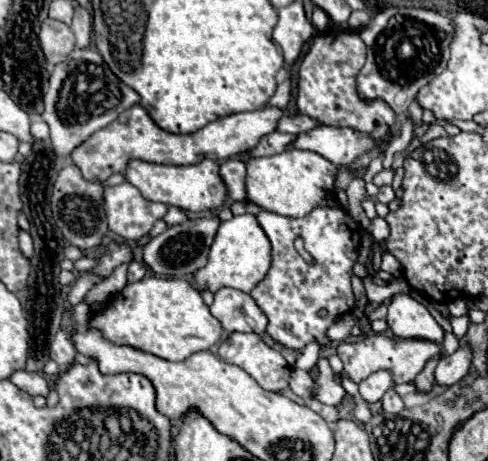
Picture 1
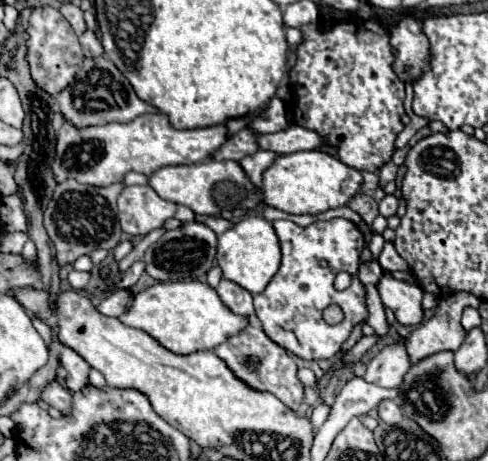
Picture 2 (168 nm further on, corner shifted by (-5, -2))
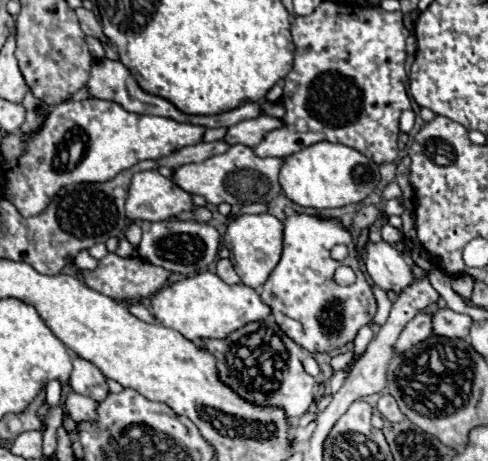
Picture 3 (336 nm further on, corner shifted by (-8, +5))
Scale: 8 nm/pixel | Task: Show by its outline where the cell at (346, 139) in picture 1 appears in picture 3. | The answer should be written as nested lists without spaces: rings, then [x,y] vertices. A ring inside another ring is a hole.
[[[262,114],[262,116],[258,116],[258,118],[242,120],[242,122],[238,122],[236,126],[230,126],[222,140],[228,142],[230,146],[234,146],[234,144],[256,146],[256,144],[260,144],[260,140],[262,140],[272,128],[280,128],[280,120]]]

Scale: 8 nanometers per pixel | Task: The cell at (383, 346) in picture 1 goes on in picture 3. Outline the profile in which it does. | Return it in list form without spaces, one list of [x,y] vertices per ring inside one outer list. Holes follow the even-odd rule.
[[[450,308],[436,310],[432,320],[434,320],[434,334],[448,338],[464,338],[472,324],[472,318],[468,314],[458,314]]]

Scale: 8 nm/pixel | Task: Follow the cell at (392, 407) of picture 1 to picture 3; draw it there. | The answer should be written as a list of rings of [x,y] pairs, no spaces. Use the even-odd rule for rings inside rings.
[[[384,392],[384,394],[380,396],[376,408],[378,408],[380,414],[382,414],[386,420],[390,420],[390,422],[400,422],[400,420],[404,420],[404,414],[400,412],[396,400],[394,400],[388,392]]]

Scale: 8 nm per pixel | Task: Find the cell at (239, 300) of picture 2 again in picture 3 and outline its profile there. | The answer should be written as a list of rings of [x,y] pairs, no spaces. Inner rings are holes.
[[[220,258],[216,266],[218,266],[216,274],[218,274],[226,284],[240,284],[240,276],[236,274],[236,270],[234,270],[234,266],[232,266],[232,262],[230,262],[228,258]]]

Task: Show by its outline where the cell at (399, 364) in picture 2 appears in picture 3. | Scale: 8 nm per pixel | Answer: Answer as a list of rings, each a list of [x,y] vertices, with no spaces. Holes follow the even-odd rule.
[[[420,312],[402,330],[402,334],[396,342],[396,350],[406,352],[408,348],[412,348],[412,344],[418,344],[420,340],[426,340],[430,334],[432,334],[432,314],[430,312]]]

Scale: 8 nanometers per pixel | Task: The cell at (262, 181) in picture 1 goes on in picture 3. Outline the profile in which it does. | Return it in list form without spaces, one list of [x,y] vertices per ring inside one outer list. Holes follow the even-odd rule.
[[[332,142],[312,144],[284,160],[280,170],[282,192],[300,206],[310,208],[342,208],[358,204],[370,196],[380,184],[380,166],[362,152]]]

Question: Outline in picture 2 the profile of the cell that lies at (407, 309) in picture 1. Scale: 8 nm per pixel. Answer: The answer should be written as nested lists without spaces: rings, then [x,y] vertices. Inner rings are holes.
[[[385,273],[383,279],[379,281],[379,295],[383,305],[395,313],[401,325],[413,327],[425,321],[425,311],[421,307],[423,291],[419,285],[395,281],[389,273]]]

